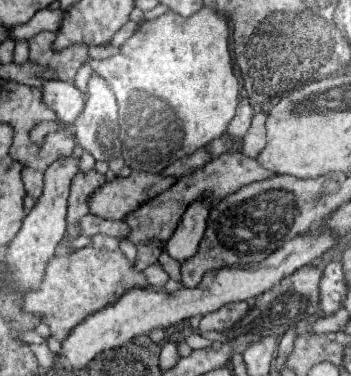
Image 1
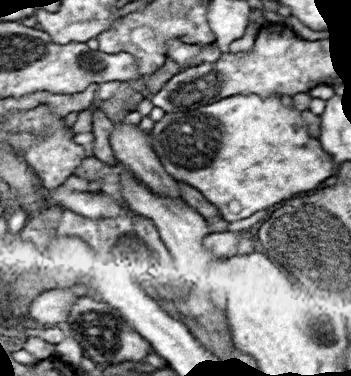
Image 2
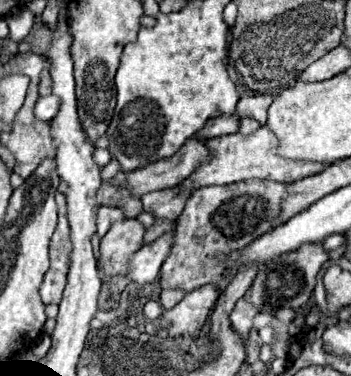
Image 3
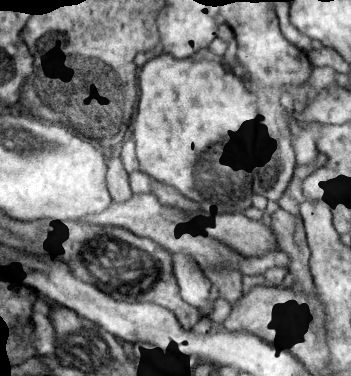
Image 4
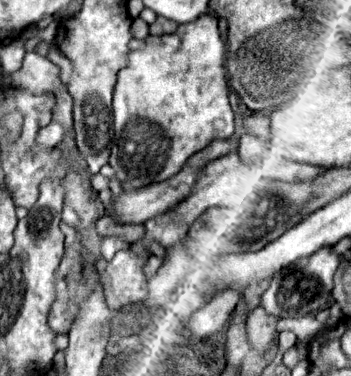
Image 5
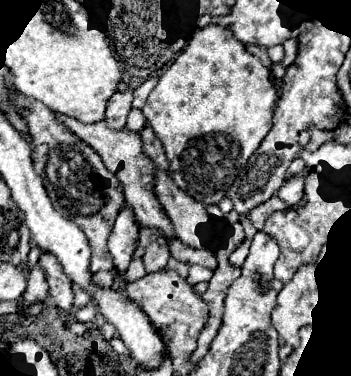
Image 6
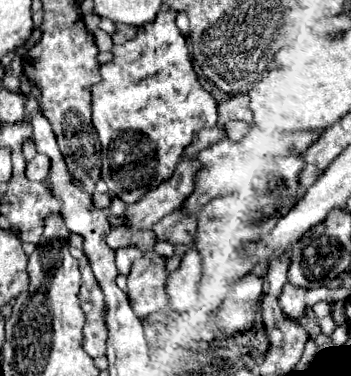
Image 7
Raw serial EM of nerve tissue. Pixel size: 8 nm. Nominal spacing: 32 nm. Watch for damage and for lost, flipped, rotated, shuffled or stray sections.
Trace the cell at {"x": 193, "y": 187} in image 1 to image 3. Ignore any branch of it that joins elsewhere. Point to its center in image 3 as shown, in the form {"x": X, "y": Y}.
{"x": 236, "y": 158}

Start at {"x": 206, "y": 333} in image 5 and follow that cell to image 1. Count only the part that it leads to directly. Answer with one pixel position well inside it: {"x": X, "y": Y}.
{"x": 224, "y": 319}

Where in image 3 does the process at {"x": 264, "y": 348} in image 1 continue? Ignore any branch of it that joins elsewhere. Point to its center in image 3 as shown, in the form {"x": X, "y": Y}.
{"x": 242, "y": 317}

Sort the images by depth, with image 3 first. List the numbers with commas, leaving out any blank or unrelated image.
3, 7, 5, 2, 6, 4, 1

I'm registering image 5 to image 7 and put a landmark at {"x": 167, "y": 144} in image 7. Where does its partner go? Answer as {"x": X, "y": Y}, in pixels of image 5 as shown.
{"x": 179, "y": 145}

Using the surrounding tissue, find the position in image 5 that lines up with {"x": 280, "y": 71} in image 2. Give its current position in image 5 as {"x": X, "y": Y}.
{"x": 103, "y": 41}

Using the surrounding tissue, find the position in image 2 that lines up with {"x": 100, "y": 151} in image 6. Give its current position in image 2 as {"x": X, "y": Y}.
{"x": 177, "y": 254}

